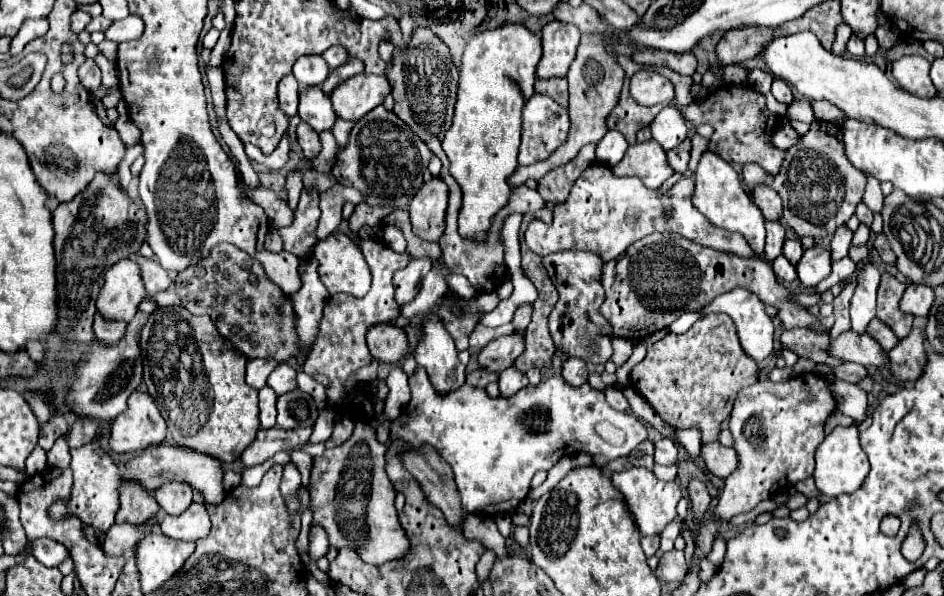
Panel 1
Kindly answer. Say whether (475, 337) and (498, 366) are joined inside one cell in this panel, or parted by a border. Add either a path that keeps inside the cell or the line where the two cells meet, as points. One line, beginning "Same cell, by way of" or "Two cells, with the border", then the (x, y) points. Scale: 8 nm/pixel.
Two cells, with the border (477, 352), (482, 351), (488, 342), (515, 331)

